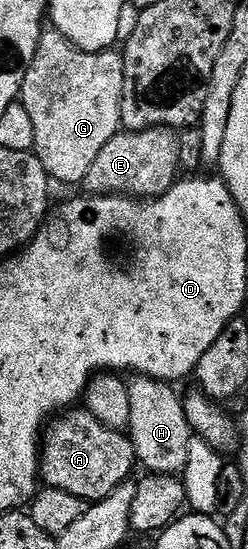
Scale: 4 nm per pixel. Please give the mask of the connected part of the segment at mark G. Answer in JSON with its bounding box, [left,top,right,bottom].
[19,30,124,186]

